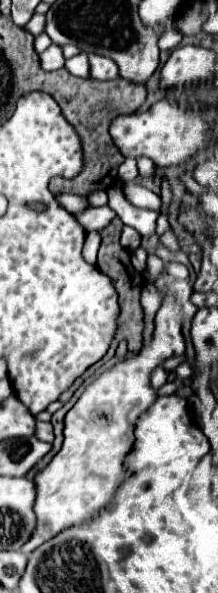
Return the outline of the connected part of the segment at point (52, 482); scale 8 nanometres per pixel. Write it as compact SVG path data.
M171 296L171 302L163 302L155 316L155 332L149 346L143 346L139 354L127 356L113 368L105 370L87 390L77 404L65 416L63 446L53 460L35 474L35 502L33 512L37 516L37 528L33 536L23 544L21 552L31 554L37 546L77 522L87 522L97 510L109 506L113 490L125 480L127 472L123 456L133 446L133 426L141 412L155 402L155 390L149 384L151 370L165 358L185 354L185 338L181 334L183 308Z

